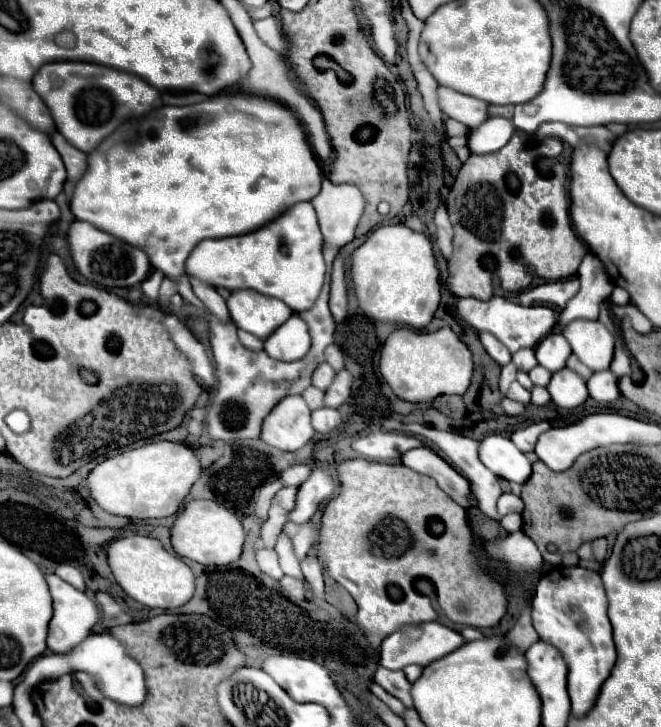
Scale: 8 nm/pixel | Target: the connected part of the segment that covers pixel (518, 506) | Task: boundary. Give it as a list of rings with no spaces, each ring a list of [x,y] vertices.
[[[503,494],[499,498],[499,514],[507,516],[511,512],[521,514],[523,512],[523,500],[519,496],[515,496],[515,494]]]

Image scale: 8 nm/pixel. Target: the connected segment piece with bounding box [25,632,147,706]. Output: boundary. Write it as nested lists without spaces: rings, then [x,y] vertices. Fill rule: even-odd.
[[[103,632],[103,634],[91,634],[87,636],[81,644],[77,644],[75,648],[71,648],[69,652],[63,654],[43,654],[37,660],[33,660],[29,664],[29,668],[25,670],[25,682],[29,686],[35,686],[43,680],[55,680],[59,676],[63,676],[65,672],[75,672],[75,670],[83,670],[87,674],[91,674],[93,678],[97,678],[97,686],[99,690],[121,704],[129,704],[129,706],[137,706],[145,700],[145,680],[143,680],[143,670],[141,666],[129,658],[125,654],[125,648],[121,642],[117,642],[115,638],[111,638],[111,634]]]

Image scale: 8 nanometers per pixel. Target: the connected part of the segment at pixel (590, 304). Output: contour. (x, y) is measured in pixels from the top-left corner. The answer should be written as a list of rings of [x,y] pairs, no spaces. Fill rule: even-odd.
[[[587,254],[579,266],[581,290],[575,298],[567,302],[557,320],[557,330],[563,330],[573,320],[597,320],[599,304],[607,300],[615,288],[603,264],[593,254]]]

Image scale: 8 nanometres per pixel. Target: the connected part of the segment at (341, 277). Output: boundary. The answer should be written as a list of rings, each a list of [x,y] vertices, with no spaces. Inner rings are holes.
[[[335,258],[333,270],[331,270],[331,292],[329,292],[329,310],[333,314],[333,320],[339,324],[347,316],[347,284],[345,284],[345,270],[343,260]]]

